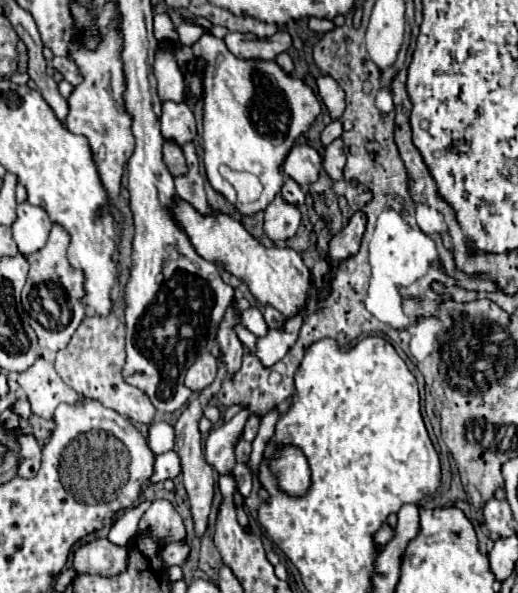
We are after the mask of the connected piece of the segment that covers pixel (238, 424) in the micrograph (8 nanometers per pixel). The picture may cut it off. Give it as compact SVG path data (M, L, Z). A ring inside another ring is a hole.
M240 411L232 421L228 421L224 427L218 427L210 431L205 443L205 459L220 475L230 473L236 461L234 461L234 441L244 429L244 423L248 419L248 411Z

